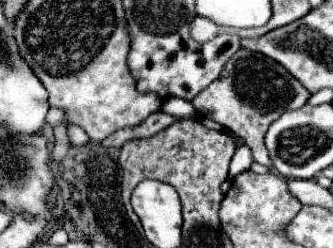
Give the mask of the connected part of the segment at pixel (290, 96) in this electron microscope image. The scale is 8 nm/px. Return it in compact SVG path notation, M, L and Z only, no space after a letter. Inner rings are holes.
M239 50L225 64L221 76L211 82L203 92L199 92L191 102L203 118L219 122L225 130L237 134L253 152L253 160L271 168L271 158L263 144L263 136L275 118L287 110L297 110L311 98L309 90L293 78L281 64L275 60L255 54L249 50Z

